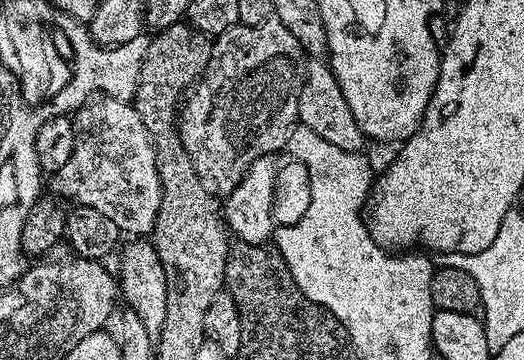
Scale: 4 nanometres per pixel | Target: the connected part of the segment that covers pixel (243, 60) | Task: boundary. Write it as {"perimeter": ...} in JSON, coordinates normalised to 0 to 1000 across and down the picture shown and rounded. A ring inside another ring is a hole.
{"perimeter":[[[527,47],[504,56],[504,67],[489,67],[487,72],[466,72],[460,67],[445,72],[435,78],[435,89],[418,94],[406,108],[393,194],[384,217],[370,231],[361,258],[353,264],[340,319],[340,375],[351,400],[351,422],[359,422],[359,444],[366,444],[366,456],[389,511],[389,522],[397,522],[401,539],[410,544],[439,539],[443,522],[450,522],[450,511],[458,511],[458,500],[469,483],[469,469],[481,453],[498,439],[529,431],[529,417],[544,419],[548,414],[553,372],[561,364],[563,347],[569,339],[569,261],[576,253],[586,169],[586,153],[580,147],[576,128],[567,117],[565,103],[557,100],[550,78]]]}

